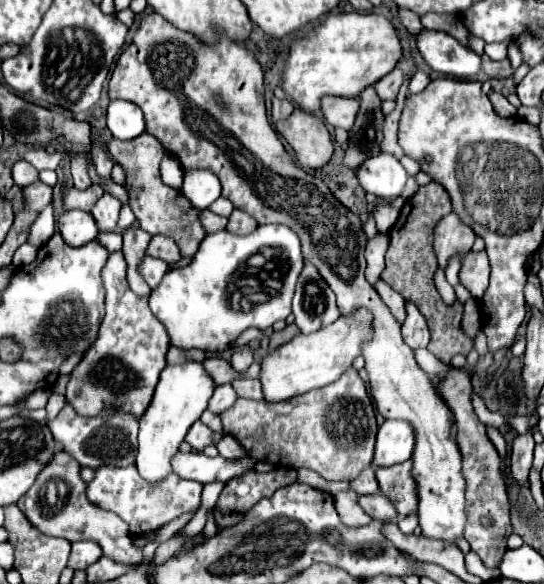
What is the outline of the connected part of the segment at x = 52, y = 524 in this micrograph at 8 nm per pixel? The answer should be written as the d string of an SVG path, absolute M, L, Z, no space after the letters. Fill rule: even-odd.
M60 450L54 458L54 462L50 462L50 466L46 466L46 470L42 470L42 474L38 476L38 480L34 482L34 486L28 490L26 496L22 496L22 502L18 502L18 508L24 512L24 516L30 520L30 524L46 534L46 536L58 536L58 538L66 538L68 542L76 542L76 540L94 540L102 546L104 554L108 558L114 558L116 562L126 562L126 564L140 564L146 560L146 556L142 554L142 548L132 544L130 532L126 522L122 522L122 518L118 518L116 514L98 510L96 506L90 506L88 498L86 498L86 484L80 478L80 466L72 462L70 454L66 454L64 450ZM52 478L60 478L68 485L68 498L64 502L62 508L52 508L48 506L46 498L44 498L44 488Z

